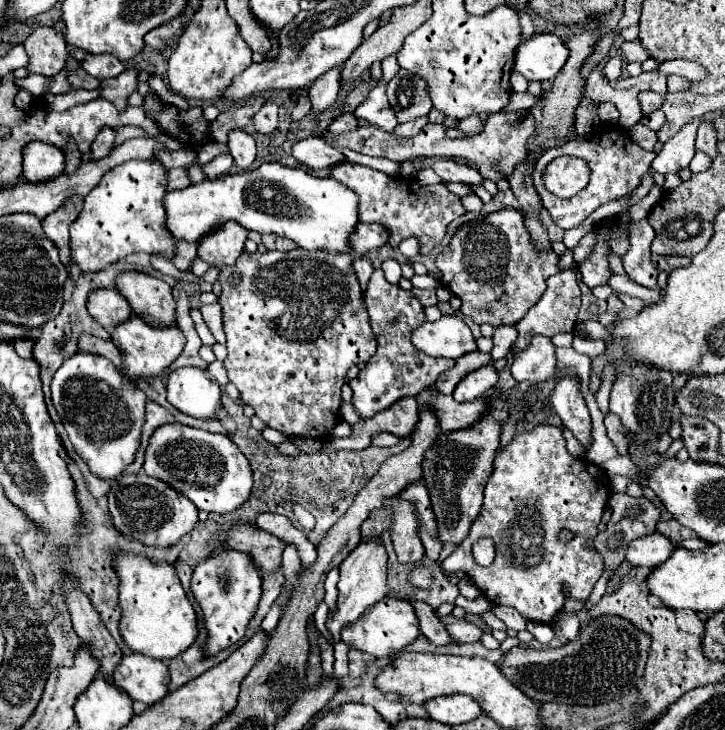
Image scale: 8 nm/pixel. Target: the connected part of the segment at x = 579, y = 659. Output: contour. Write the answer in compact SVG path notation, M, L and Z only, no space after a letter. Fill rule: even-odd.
M596 616L590 622L580 626L578 638L570 640L566 646L550 648L550 650L534 650L534 648L512 648L506 652L502 662L502 672L514 686L518 686L528 698L536 702L560 702L570 706L596 706L600 702L620 700L630 692L638 690L638 682L642 680L644 666L648 660L652 638L648 632L636 628L632 622L618 616Z

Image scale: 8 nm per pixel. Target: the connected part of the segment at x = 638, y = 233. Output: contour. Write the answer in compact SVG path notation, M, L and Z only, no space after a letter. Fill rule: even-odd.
M648 220L630 222L630 248L624 254L624 270L632 282L644 288L658 288L656 274L658 270L650 262L650 244L654 240L654 230Z

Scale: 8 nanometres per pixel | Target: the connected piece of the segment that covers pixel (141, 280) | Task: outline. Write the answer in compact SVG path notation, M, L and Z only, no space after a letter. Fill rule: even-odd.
M120 272L114 278L114 288L130 302L136 316L152 326L174 324L172 288L144 272Z

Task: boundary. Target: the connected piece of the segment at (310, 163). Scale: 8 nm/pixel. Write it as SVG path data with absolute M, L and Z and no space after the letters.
M310 136L306 140L296 142L292 148L292 156L310 170L322 170L346 160L340 150L332 148L318 136Z

